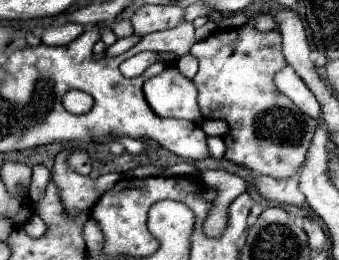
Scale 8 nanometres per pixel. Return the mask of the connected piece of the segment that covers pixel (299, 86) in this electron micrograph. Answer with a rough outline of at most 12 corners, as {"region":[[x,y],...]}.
{"region":[[291,66],[277,72],[275,86],[313,120],[321,108]]}

